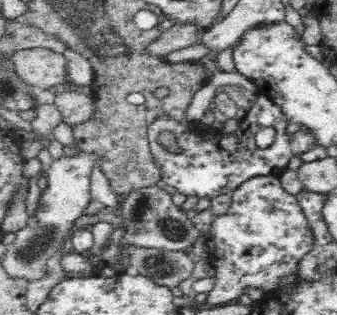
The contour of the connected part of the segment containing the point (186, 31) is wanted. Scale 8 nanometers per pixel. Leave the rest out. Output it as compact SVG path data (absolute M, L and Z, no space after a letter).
M175 23L172 27L163 30L151 44L145 46L144 56L148 58L165 58L173 50L187 48L197 42L199 32L193 26L183 26Z

